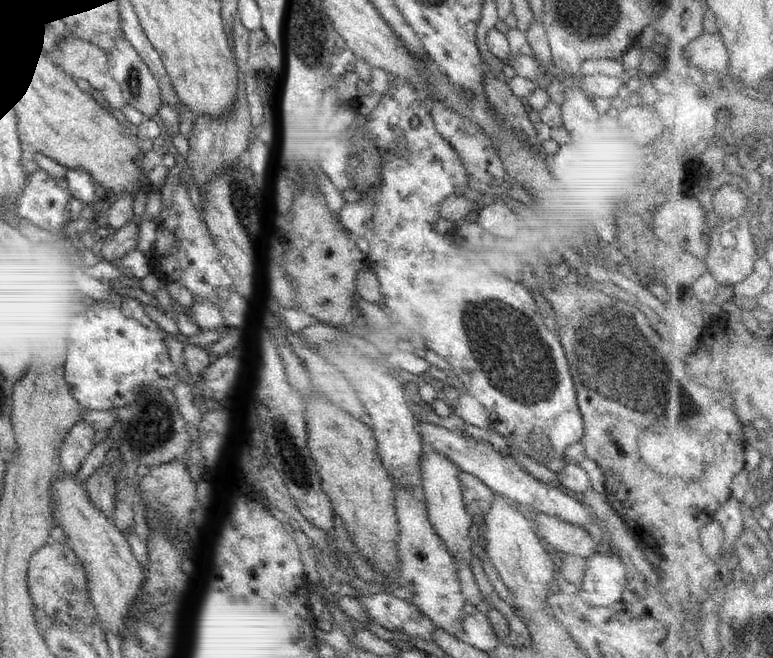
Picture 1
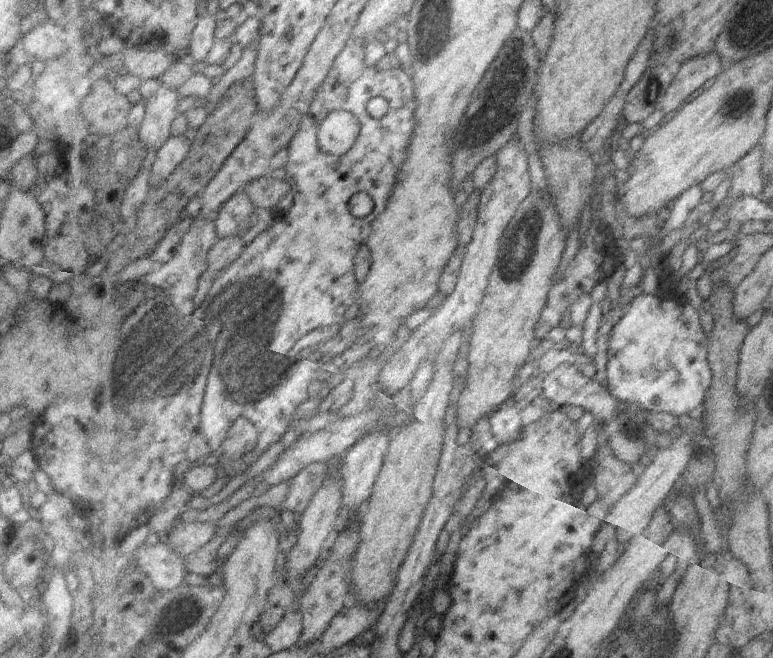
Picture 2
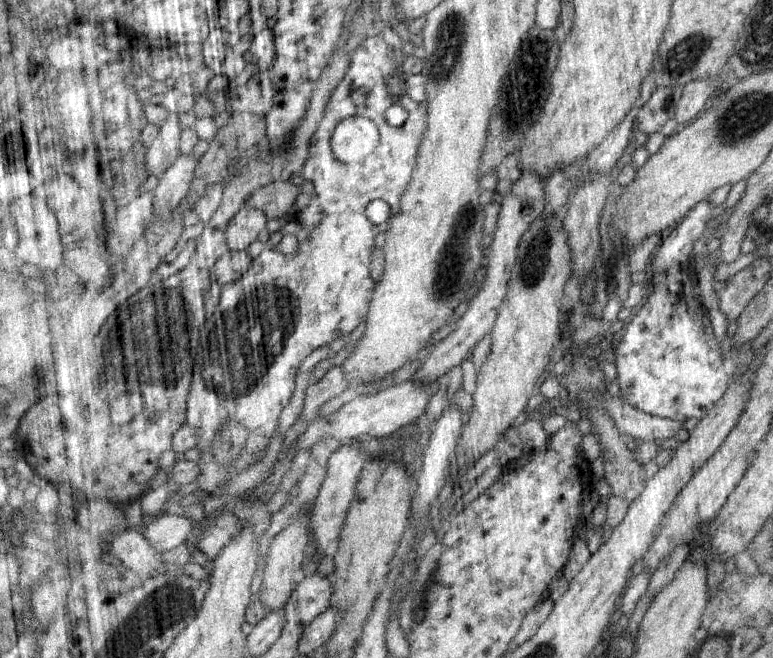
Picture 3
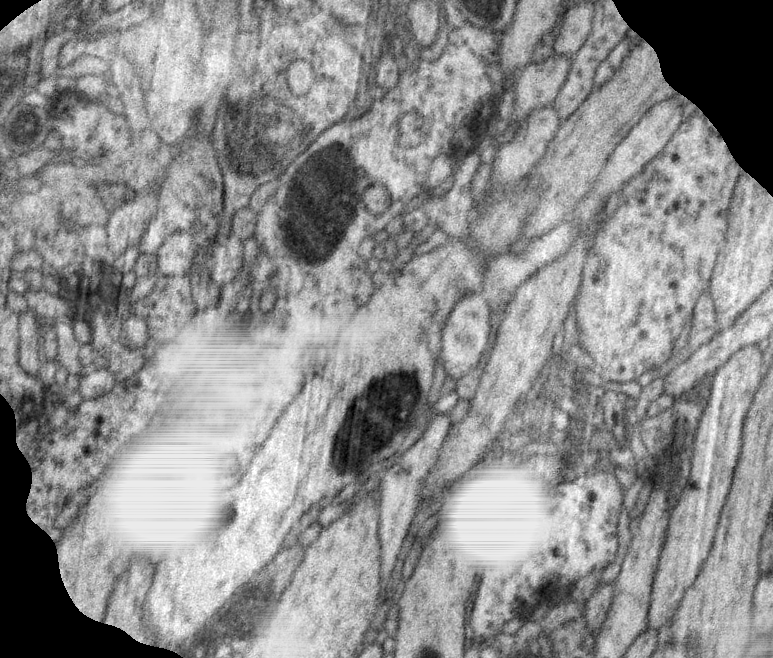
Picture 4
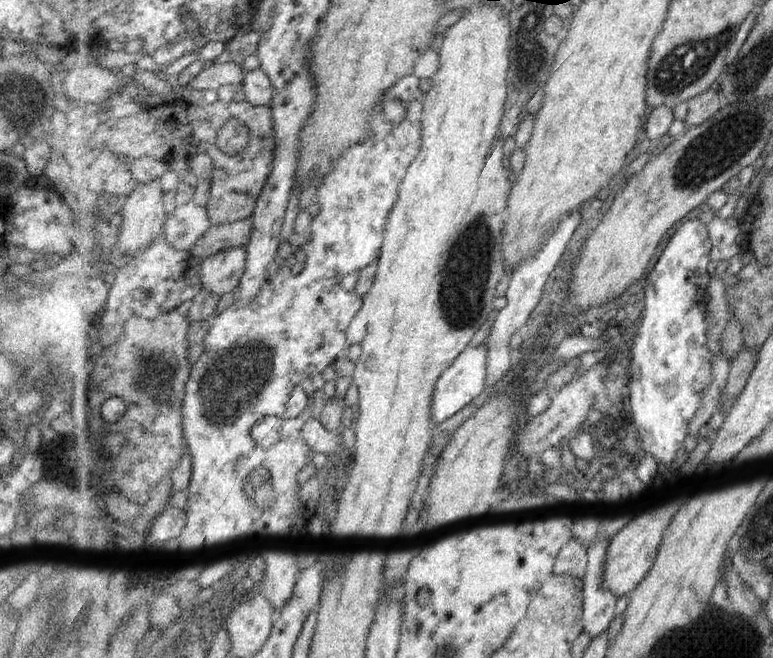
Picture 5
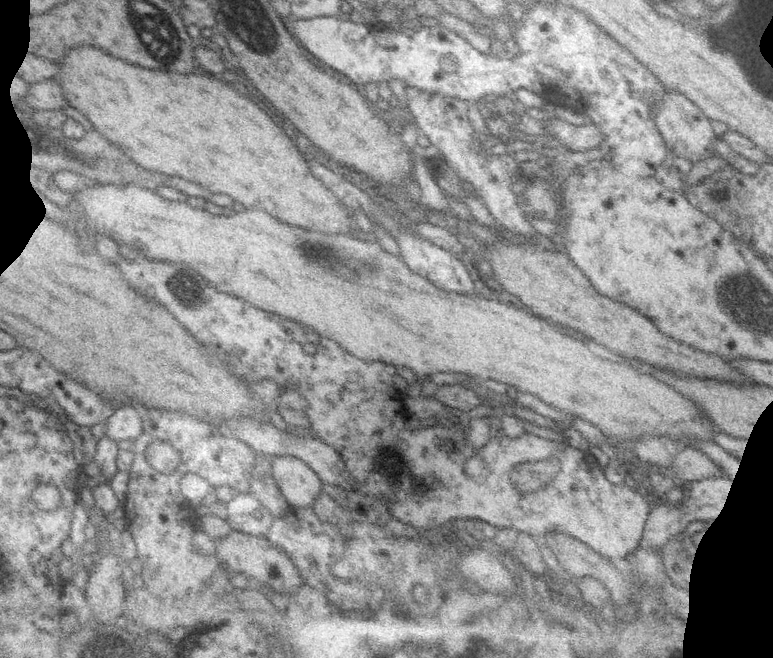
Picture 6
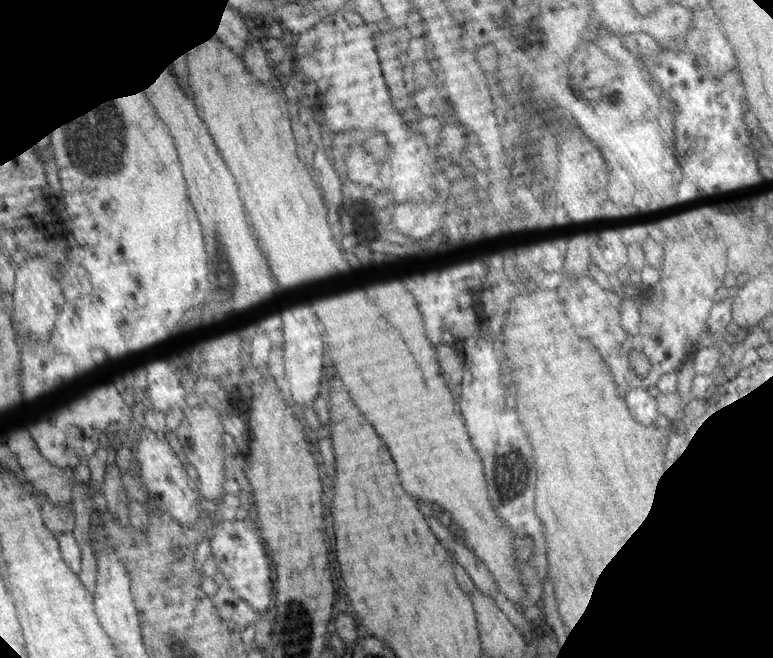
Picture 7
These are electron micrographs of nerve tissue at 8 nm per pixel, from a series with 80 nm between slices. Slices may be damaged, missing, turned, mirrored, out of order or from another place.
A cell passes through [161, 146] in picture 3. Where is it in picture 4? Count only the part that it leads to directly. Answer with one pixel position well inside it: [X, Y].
[129, 223]

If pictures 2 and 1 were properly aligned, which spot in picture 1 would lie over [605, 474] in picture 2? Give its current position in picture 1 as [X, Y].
[187, 473]

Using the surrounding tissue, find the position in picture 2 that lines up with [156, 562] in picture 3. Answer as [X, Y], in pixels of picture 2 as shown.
[172, 569]

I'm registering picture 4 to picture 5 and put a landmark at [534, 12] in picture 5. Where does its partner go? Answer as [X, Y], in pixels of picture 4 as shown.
[202, 652]

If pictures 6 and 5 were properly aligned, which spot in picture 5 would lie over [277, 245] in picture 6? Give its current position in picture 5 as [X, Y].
[476, 215]

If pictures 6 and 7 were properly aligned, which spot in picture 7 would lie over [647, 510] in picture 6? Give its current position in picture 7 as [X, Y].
[304, 38]

